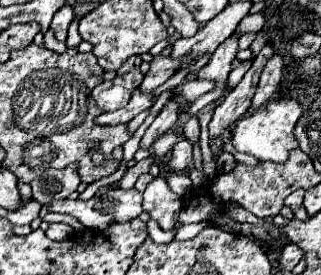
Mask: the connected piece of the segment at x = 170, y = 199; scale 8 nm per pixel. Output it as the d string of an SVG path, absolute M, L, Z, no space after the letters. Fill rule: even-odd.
M157 176L143 192L143 210L159 222L163 230L171 230L177 224L177 214L181 210L181 198L169 190L165 178Z

